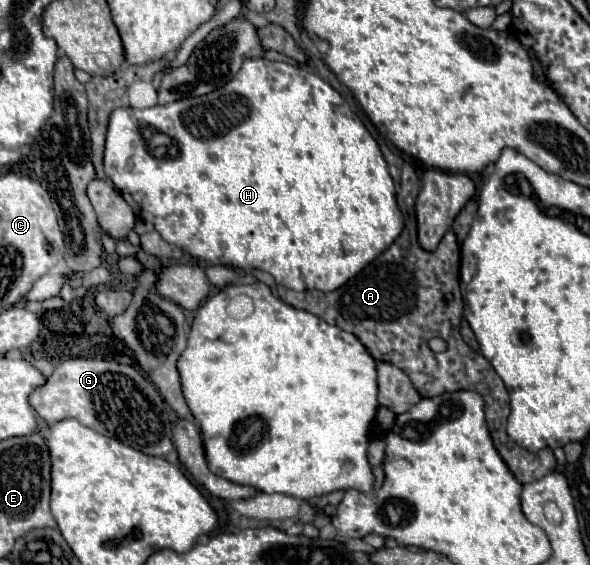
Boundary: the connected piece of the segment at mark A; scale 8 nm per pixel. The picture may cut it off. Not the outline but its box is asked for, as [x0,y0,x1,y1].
[279,164,555,482]

